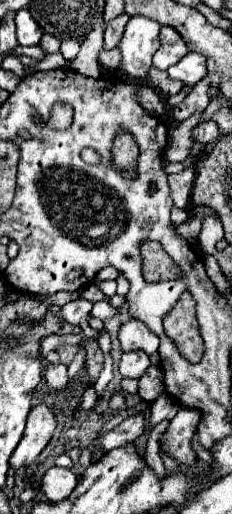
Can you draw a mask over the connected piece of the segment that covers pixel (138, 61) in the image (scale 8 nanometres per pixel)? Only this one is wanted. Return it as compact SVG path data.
M130 17L118 49L122 53L120 71L134 79L144 79L152 67L152 55L160 47L160 25L148 17Z

